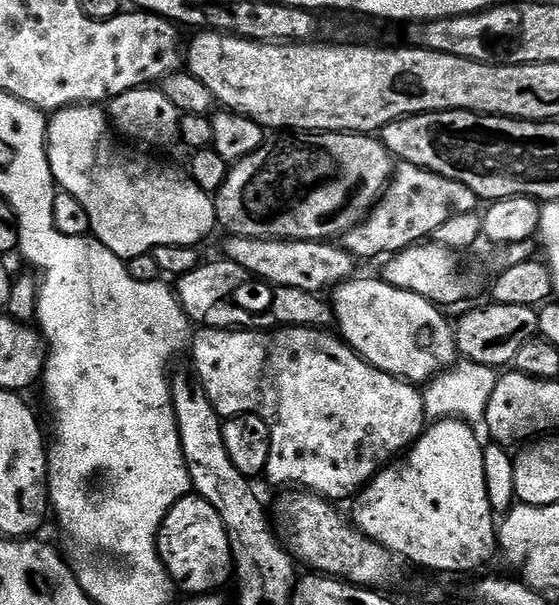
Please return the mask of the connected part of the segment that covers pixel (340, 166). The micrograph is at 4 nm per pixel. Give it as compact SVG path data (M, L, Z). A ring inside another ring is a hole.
M284 131L273 139L265 140L263 147L246 155L229 168L226 181L214 195L216 203L216 220L219 228L229 229L233 237L253 237L254 239L274 239L275 241L328 241L339 238L347 229L353 229L358 222L364 220L368 210L380 200L380 196L388 187L394 172L394 158L384 146L384 142L372 135L363 133L306 133L303 131Z

